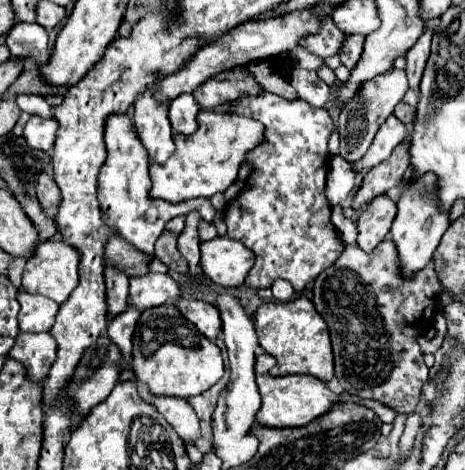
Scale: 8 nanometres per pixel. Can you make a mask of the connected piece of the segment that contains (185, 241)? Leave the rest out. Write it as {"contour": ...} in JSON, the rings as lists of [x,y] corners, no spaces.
{"contour":[[[190,211],[186,215],[186,227],[178,235],[178,251],[186,259],[188,271],[192,275],[198,275],[200,273],[200,267],[198,267],[198,261],[200,261],[200,249],[198,249],[198,245],[200,245],[200,239],[198,239],[198,219],[200,219],[200,215],[196,211]]]}

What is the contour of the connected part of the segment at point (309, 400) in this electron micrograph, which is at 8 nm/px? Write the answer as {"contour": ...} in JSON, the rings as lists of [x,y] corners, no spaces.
{"contour":[[[262,353],[256,355],[256,383],[262,395],[262,407],[256,413],[256,423],[264,427],[302,427],[308,425],[312,419],[326,413],[338,397],[326,387],[324,381],[318,381],[310,375],[286,375],[286,377],[272,377],[268,369],[272,367],[272,355]]]}

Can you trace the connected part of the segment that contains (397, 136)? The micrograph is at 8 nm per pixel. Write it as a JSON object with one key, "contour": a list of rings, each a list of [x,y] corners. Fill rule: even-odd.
{"contour":[[[390,115],[384,121],[384,125],[378,129],[368,153],[360,161],[354,162],[354,169],[362,171],[362,169],[370,169],[370,167],[382,163],[394,151],[394,147],[406,139],[406,135],[408,133],[406,133],[404,123],[398,117]]]}

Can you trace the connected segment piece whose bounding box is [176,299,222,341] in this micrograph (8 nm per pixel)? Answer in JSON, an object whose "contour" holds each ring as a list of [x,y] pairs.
{"contour":[[[178,299],[176,307],[192,325],[196,325],[196,329],[202,335],[206,335],[210,341],[216,341],[216,337],[222,329],[222,321],[220,321],[220,313],[214,305],[210,305],[206,301],[198,301],[198,299]]]}

